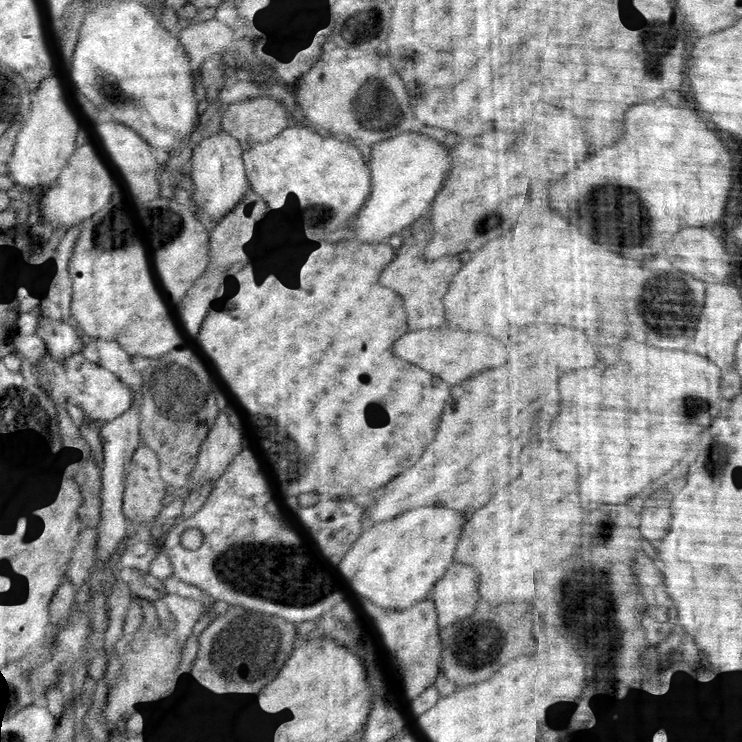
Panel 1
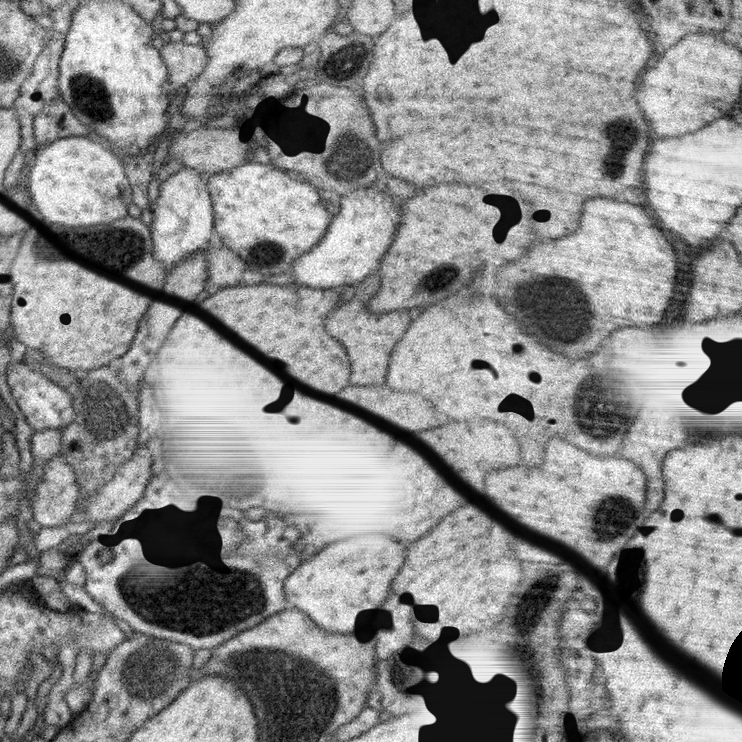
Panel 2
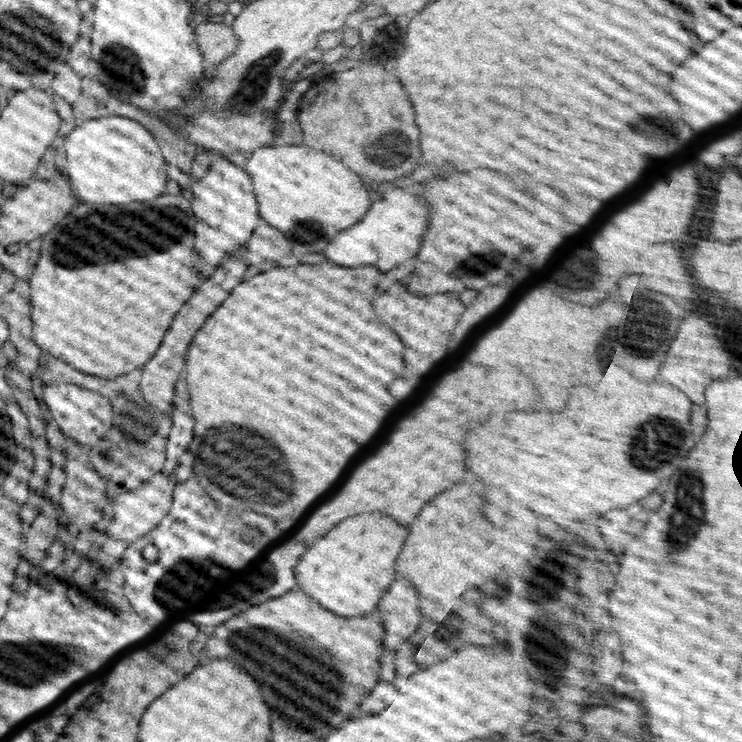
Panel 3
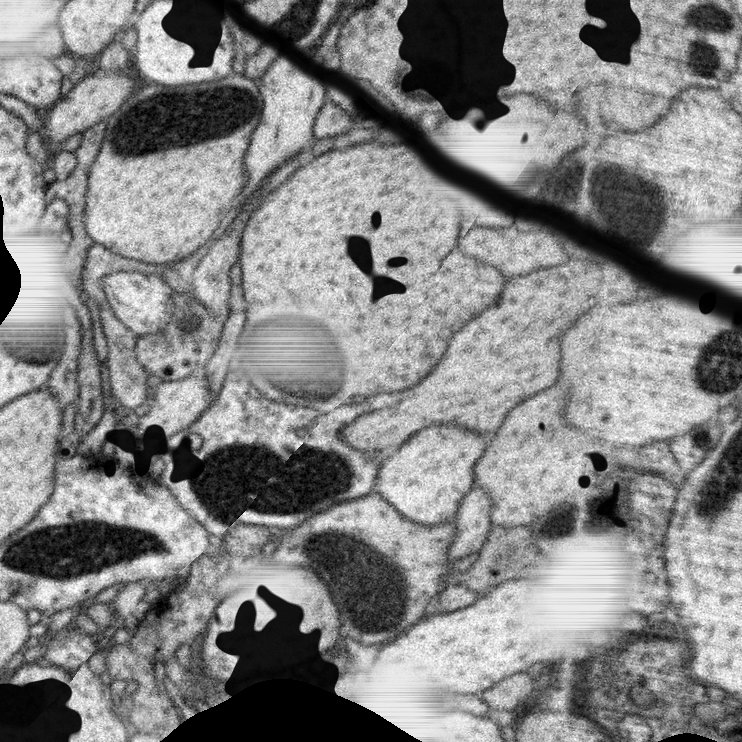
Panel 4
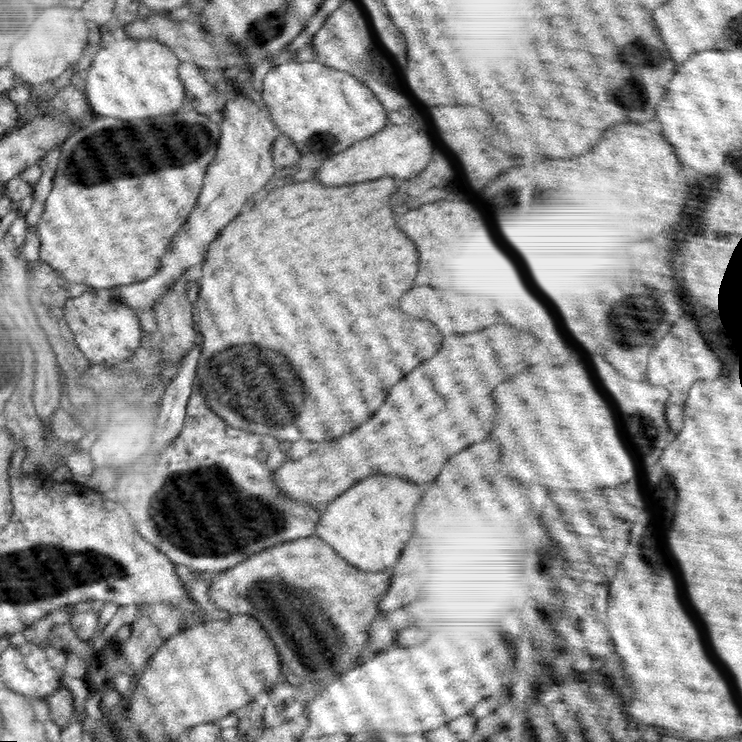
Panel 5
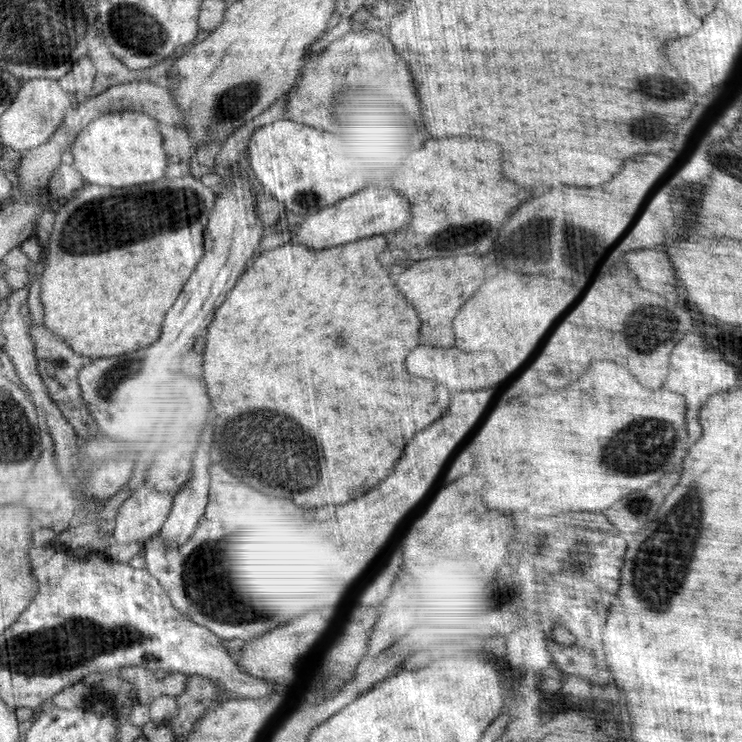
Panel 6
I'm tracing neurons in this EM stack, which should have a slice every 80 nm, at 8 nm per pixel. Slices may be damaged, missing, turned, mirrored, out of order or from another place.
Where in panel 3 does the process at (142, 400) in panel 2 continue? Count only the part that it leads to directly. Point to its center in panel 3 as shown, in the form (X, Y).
(182, 426)

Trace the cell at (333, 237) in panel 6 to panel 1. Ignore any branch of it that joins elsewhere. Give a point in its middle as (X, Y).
(407, 171)

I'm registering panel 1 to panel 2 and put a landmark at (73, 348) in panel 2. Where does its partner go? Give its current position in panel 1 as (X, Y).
(137, 340)

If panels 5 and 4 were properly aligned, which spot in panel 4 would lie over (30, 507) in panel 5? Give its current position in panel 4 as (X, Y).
(72, 483)

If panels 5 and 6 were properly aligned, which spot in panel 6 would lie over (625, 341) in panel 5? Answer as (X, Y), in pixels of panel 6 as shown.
(644, 350)

